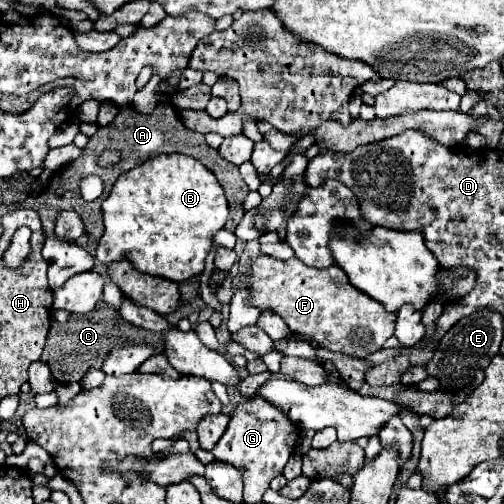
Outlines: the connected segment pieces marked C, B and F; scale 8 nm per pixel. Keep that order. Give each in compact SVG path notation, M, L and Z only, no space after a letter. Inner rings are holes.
M98 304L90 314L86 316L78 316L78 314L70 314L68 322L58 324L54 322L50 332L48 332L48 340L44 346L44 352L40 356L40 360L48 362L52 376L56 382L66 384L66 382L80 382L84 376L84 370L88 368L102 368L102 362L106 360L106 356L110 354L112 348L118 346L132 346L132 344L142 344L142 346L150 346L156 352L162 350L162 338L158 332L134 326L130 322L126 322L116 308L108 306L108 304ZM78 356L76 364L72 364L70 370L66 370L66 358Z
M158 154L144 164L120 174L110 196L102 202L102 214L104 234L96 248L96 258L102 264L126 258L140 272L184 282L204 270L204 260L214 246L214 234L222 230L228 220L228 202L224 188L202 162L186 154Z
M258 256L250 266L246 288L252 292L252 304L260 310L274 310L284 318L292 334L312 338L322 348L364 358L384 346L394 334L396 314L384 310L376 300L354 288L346 272L336 264L330 268L310 268L300 260L276 260L272 256Z

